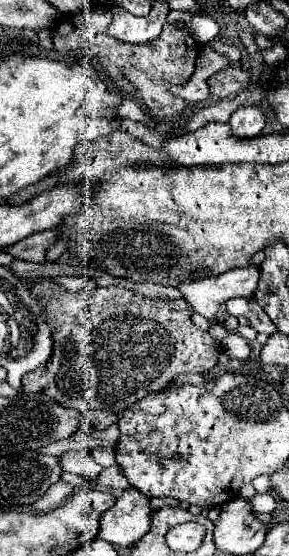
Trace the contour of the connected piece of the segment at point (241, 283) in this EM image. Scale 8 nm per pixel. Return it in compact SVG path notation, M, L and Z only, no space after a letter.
M258 267L230 269L222 275L204 277L198 281L182 281L176 289L182 293L184 301L190 307L208 319L208 323L216 323L220 307L234 297L252 297L256 283L260 277Z

